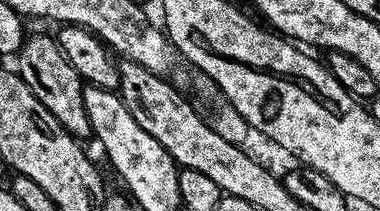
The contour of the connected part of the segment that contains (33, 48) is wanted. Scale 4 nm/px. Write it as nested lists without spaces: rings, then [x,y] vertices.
[[[31,32],[22,42],[16,60],[18,76],[22,78],[28,91],[32,91],[32,95],[36,95],[36,99],[40,99],[40,103],[44,103],[44,107],[48,107],[48,111],[56,115],[60,127],[64,127],[76,138],[89,138],[91,131],[88,111],[84,109],[84,82],[80,75],[76,75],[76,67],[72,67],[72,63],[64,59],[64,51],[60,51],[57,40],[51,34],[49,37],[46,33]]]

